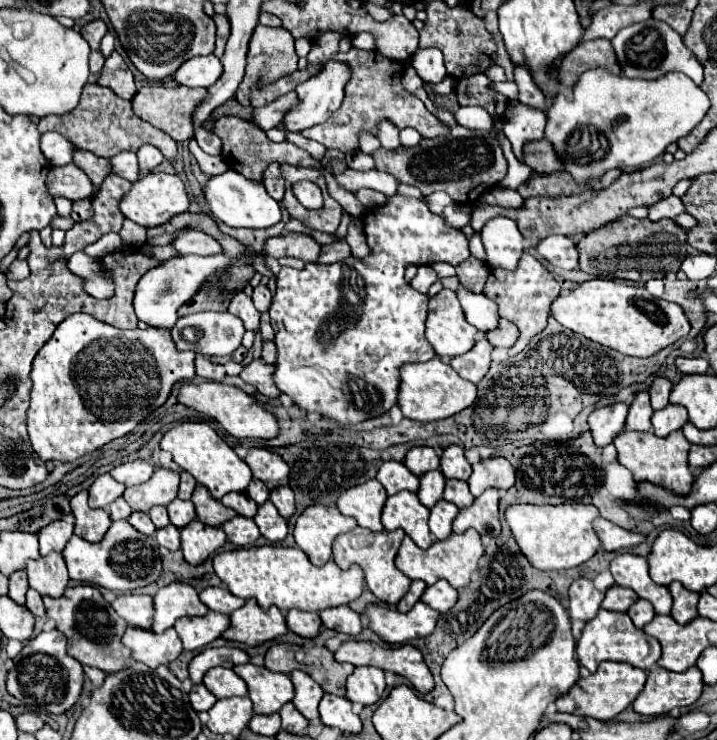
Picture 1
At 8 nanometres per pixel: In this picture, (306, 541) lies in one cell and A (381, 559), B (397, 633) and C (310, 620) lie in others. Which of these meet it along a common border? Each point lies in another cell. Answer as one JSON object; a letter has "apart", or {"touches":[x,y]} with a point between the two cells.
{"A":{"touches":[337,537]},"B":"apart","C":"apart"}

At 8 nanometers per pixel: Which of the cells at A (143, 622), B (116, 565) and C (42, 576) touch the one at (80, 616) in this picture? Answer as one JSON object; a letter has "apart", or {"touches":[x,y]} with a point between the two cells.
{"A":{"touches":[119,615]},"B":{"touches":[90,584]},"C":{"touches":[58,596]}}

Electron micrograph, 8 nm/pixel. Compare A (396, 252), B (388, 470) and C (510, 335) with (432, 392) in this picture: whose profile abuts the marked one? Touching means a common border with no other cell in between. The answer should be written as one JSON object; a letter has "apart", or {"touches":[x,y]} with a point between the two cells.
{"A":{"touches":[400,372]},"B":"apart","C":"apart"}

